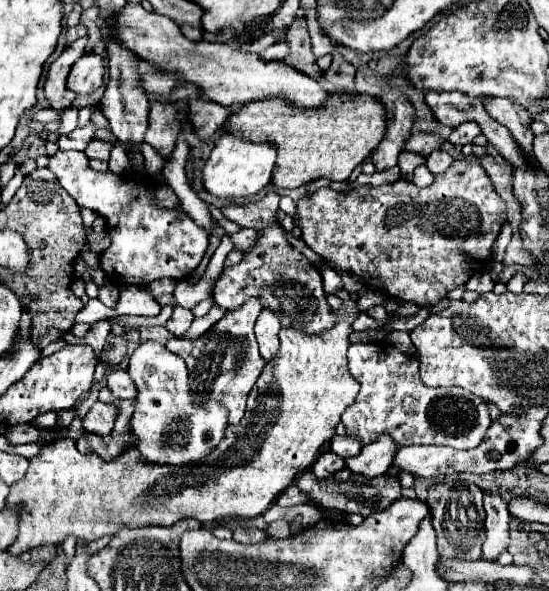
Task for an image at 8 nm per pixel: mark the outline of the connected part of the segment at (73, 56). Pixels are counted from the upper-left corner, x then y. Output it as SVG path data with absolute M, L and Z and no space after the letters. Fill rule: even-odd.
M83 36L79 40L75 40L71 46L67 46L61 56L49 66L49 74L47 74L47 82L45 82L45 96L49 98L51 106L57 110L65 110L71 106L71 102L75 100L75 92L67 86L67 76L71 66L75 64L75 60L79 60L79 56L83 56L85 46L87 46L89 36Z

